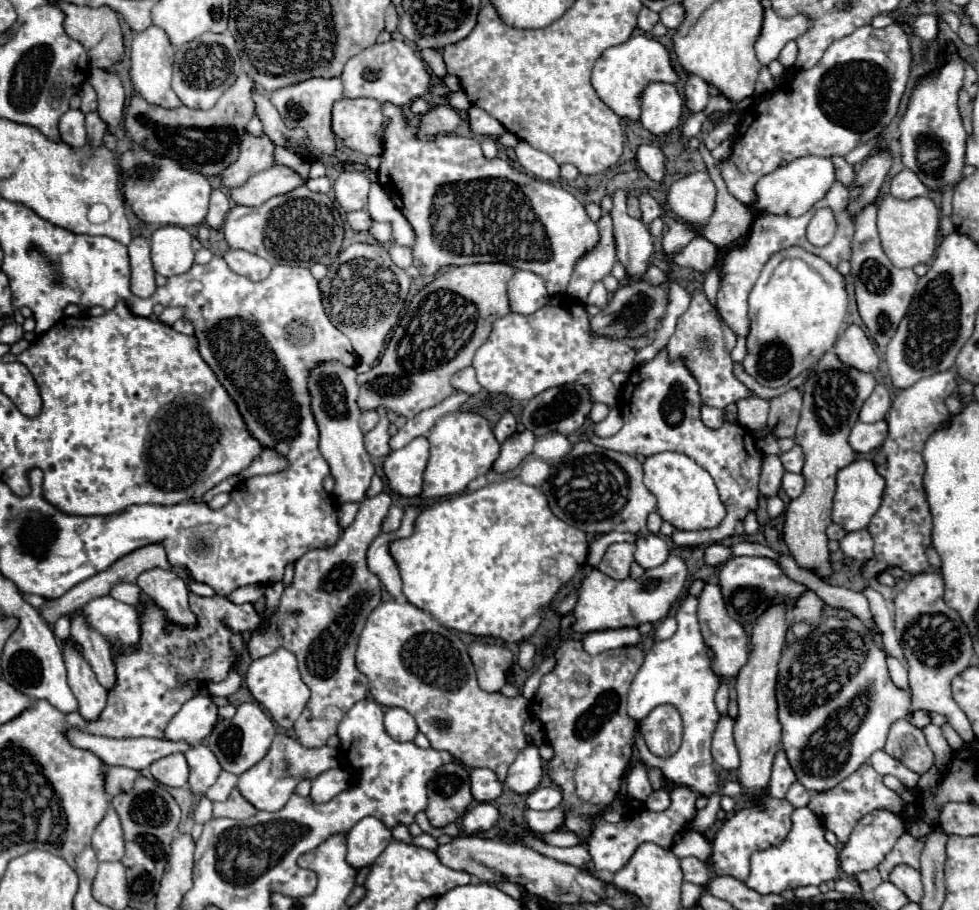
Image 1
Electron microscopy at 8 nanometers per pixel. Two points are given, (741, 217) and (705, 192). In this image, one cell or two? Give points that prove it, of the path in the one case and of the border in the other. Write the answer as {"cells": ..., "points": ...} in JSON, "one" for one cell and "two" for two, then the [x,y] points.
{"cells":"two","points":[[703,228],[709,221],[711,214],[713,214],[716,198],[715,183],[711,180],[711,177],[709,176],[709,174],[707,174],[706,171]]}

